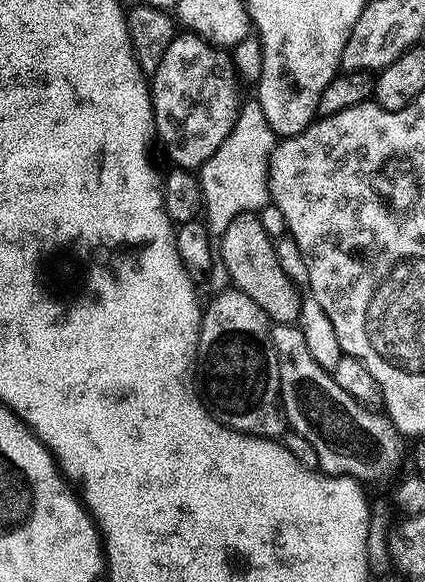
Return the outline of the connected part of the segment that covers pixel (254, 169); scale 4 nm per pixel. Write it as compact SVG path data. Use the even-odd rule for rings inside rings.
M251 99L241 103L238 118L230 134L226 134L226 142L222 142L222 146L218 146L218 150L214 150L214 154L210 154L210 158L198 170L200 189L204 195L202 216L213 238L226 234L230 222L234 222L238 214L259 213L270 203L268 163L278 137L270 122L266 122L266 114L262 114L259 99Z

